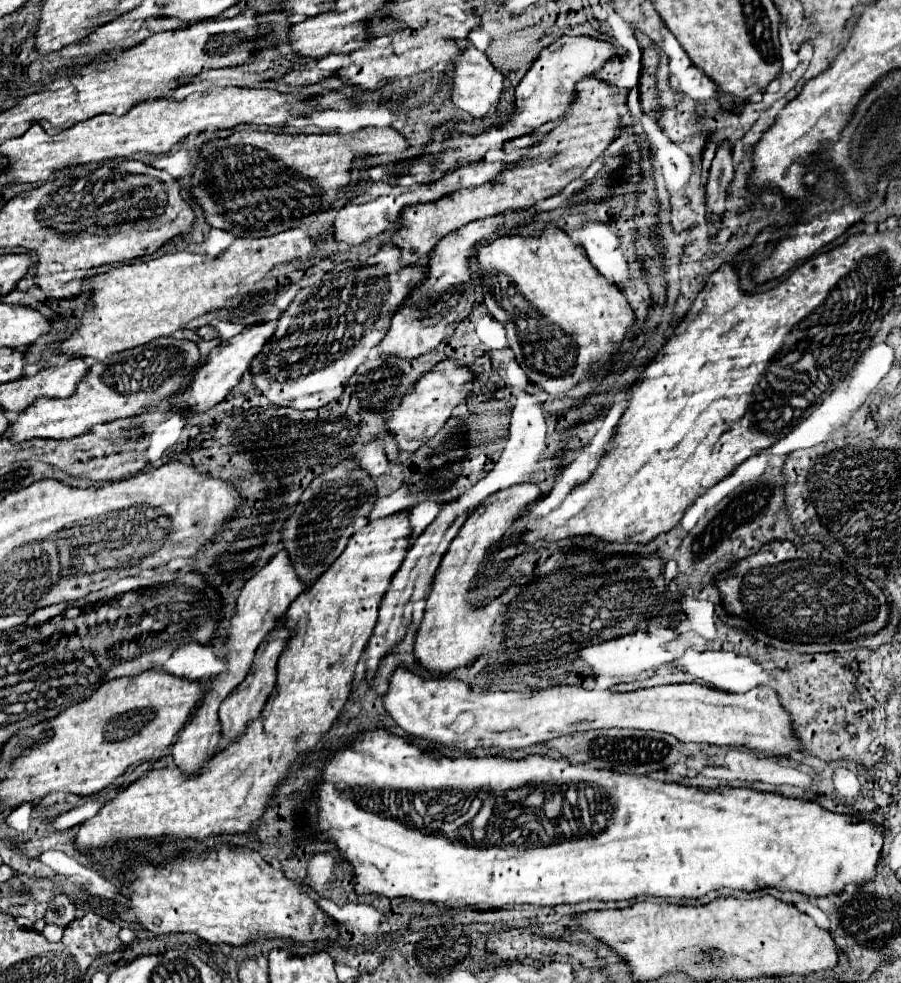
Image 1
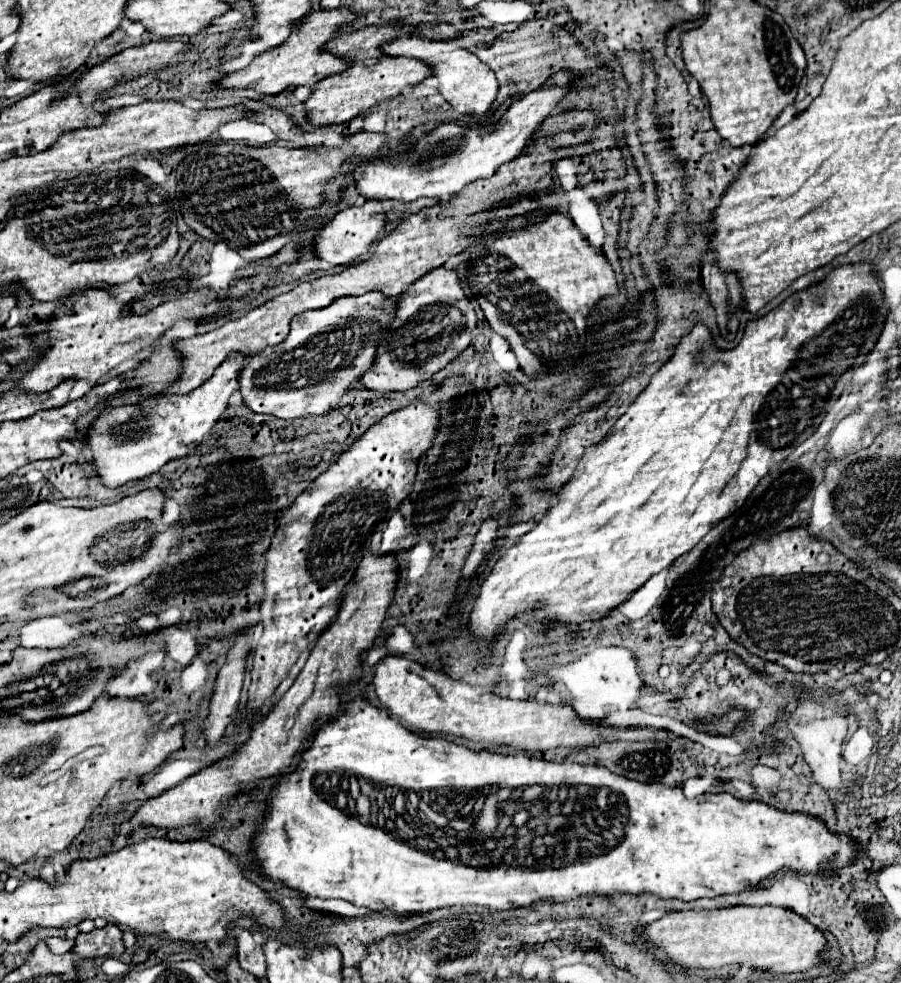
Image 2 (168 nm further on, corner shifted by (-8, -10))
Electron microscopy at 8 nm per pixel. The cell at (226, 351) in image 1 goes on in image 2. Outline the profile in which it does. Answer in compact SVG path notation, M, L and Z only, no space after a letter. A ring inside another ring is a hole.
M245 355L229 357L211 379L187 395L165 395L149 405L125 405L103 411L87 431L89 459L95 463L95 473L109 489L117 489L129 481L157 473L165 463L185 457L213 429L231 393L239 391L239 371Z

